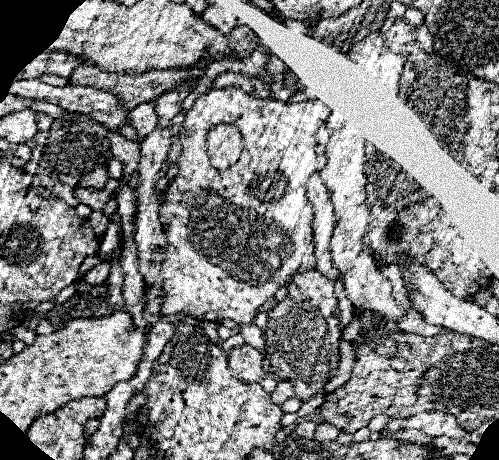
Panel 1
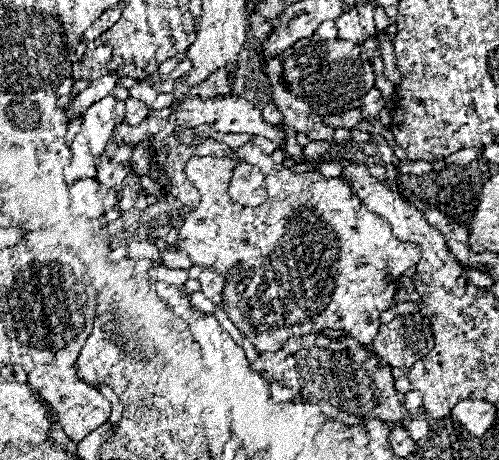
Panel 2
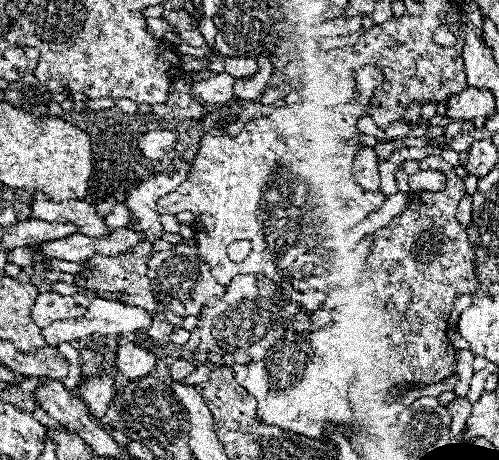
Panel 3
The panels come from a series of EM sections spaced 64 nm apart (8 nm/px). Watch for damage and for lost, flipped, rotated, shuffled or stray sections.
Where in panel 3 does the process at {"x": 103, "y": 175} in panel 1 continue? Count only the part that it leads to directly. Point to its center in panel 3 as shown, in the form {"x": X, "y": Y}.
{"x": 237, "y": 68}

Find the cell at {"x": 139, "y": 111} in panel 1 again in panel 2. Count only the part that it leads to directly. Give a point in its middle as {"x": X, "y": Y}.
{"x": 272, "y": 116}

